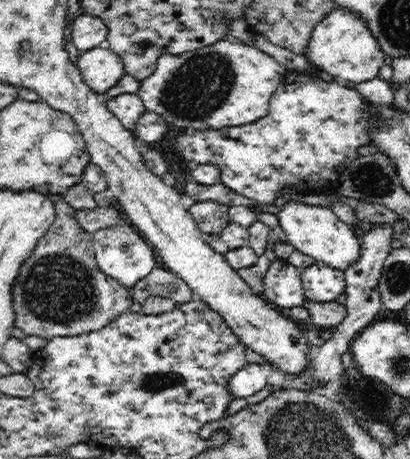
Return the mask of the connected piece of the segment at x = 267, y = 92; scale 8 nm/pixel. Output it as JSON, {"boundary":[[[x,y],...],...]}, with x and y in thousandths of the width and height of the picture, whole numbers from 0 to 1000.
{"boundary":[[[559,83],[444,120],[400,120],[376,148],[378,157],[344,176],[334,198],[356,244],[388,246],[422,279],[459,285],[629,264],[654,246],[659,214],[700,153],[644,111]]]}

